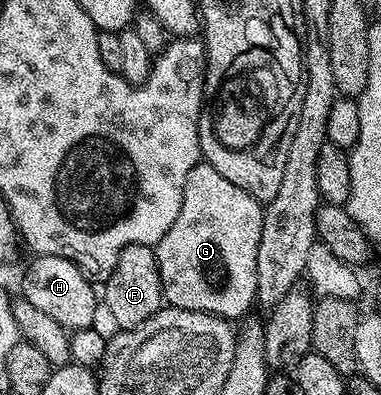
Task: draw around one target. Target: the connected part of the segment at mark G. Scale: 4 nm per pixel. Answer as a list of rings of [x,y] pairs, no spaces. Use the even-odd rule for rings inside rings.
[[[201,163],[193,167],[190,175],[186,179],[186,187],[182,195],[182,207],[178,211],[178,219],[174,219],[174,223],[170,227],[170,231],[166,231],[166,235],[162,235],[162,239],[154,246],[156,251],[156,262],[158,263],[158,271],[160,272],[160,282],[164,288],[164,301],[169,306],[177,309],[189,309],[191,312],[211,313],[218,311],[219,315],[227,319],[235,319],[234,317],[243,318],[254,300],[257,298],[256,291],[256,260],[258,259],[259,239],[262,238],[262,225],[265,210],[262,205],[255,201],[252,193],[242,191],[242,187],[238,187],[234,183],[230,183],[230,179],[226,179],[226,175],[222,175],[213,165]]]

